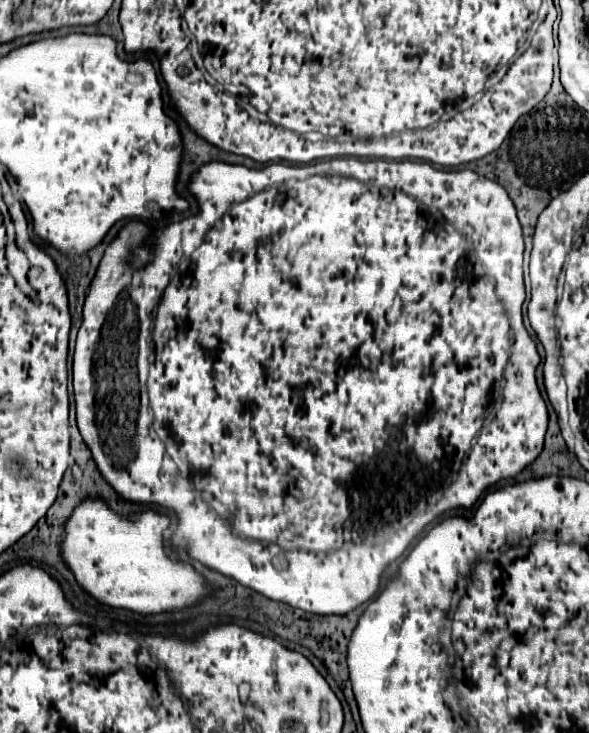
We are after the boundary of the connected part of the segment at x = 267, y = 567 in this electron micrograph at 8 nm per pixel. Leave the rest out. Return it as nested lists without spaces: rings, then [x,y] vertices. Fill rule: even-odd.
[[[336,158],[336,160],[324,160],[310,164],[310,170],[306,172],[304,168],[292,168],[284,164],[270,164],[266,168],[246,168],[246,166],[236,166],[236,164],[226,164],[226,162],[210,162],[204,164],[190,182],[190,192],[196,196],[200,212],[196,216],[190,216],[182,222],[174,222],[166,226],[162,232],[150,232],[146,224],[142,222],[128,222],[118,238],[106,248],[106,254],[98,266],[98,272],[90,284],[86,302],[84,302],[84,320],[78,330],[76,338],[76,350],[74,350],[74,366],[72,366],[72,382],[74,382],[74,396],[76,396],[76,420],[82,438],[86,440],[88,448],[92,450],[92,456],[102,472],[102,476],[114,486],[114,490],[136,502],[154,502],[166,508],[172,508],[180,524],[176,528],[174,540],[178,546],[184,546],[192,558],[200,560],[204,566],[218,570],[224,576],[230,576],[238,580],[242,586],[248,586],[256,590],[262,596],[268,596],[276,602],[286,602],[294,608],[302,608],[306,612],[314,614],[346,614],[354,610],[356,606],[364,604],[370,600],[380,584],[380,574],[384,568],[400,558],[404,550],[408,548],[415,538],[433,523],[438,514],[450,508],[470,508],[478,496],[492,484],[504,480],[504,478],[514,478],[520,470],[524,470],[530,462],[536,460],[544,446],[544,434],[548,428],[548,410],[546,404],[540,396],[540,390],[536,386],[536,366],[540,364],[540,354],[534,344],[534,340],[528,336],[524,324],[522,324],[522,314],[520,308],[524,303],[524,276],[523,276],[523,254],[524,240],[522,240],[522,228],[516,218],[516,208],[512,200],[508,198],[506,190],[494,182],[488,180],[486,176],[476,174],[474,170],[438,170],[426,162],[412,162],[412,160],[402,160],[402,162],[388,162],[388,160],[358,160],[358,158]],[[284,170],[292,170],[292,178],[284,174]],[[144,240],[150,240],[154,244],[154,260],[140,270],[132,270],[128,264],[128,256],[134,248],[142,246]],[[138,360],[148,360],[148,380],[146,380],[146,392],[148,392],[148,406],[150,410],[140,412],[140,380],[138,380]],[[246,406],[252,406],[252,416],[250,420],[242,416]],[[166,454],[174,460],[178,468],[178,480],[176,484],[168,484],[168,474],[166,474]],[[408,524],[414,524],[414,530],[406,530]],[[244,540],[260,540],[264,544],[244,544]]]

